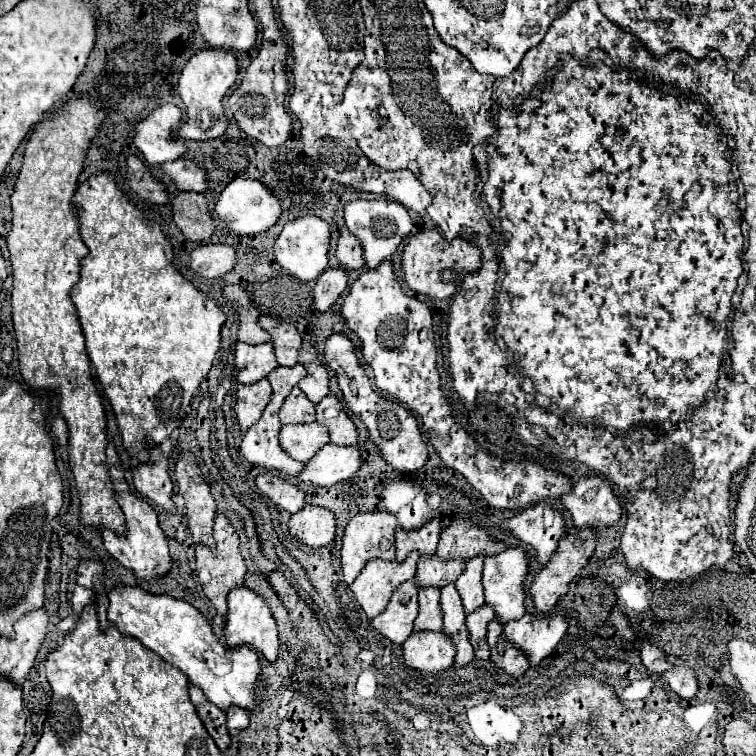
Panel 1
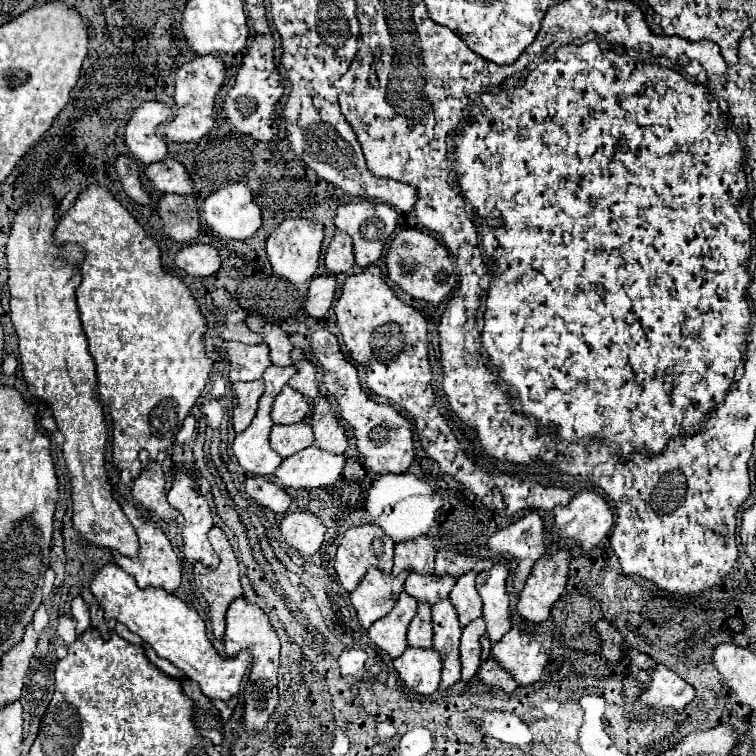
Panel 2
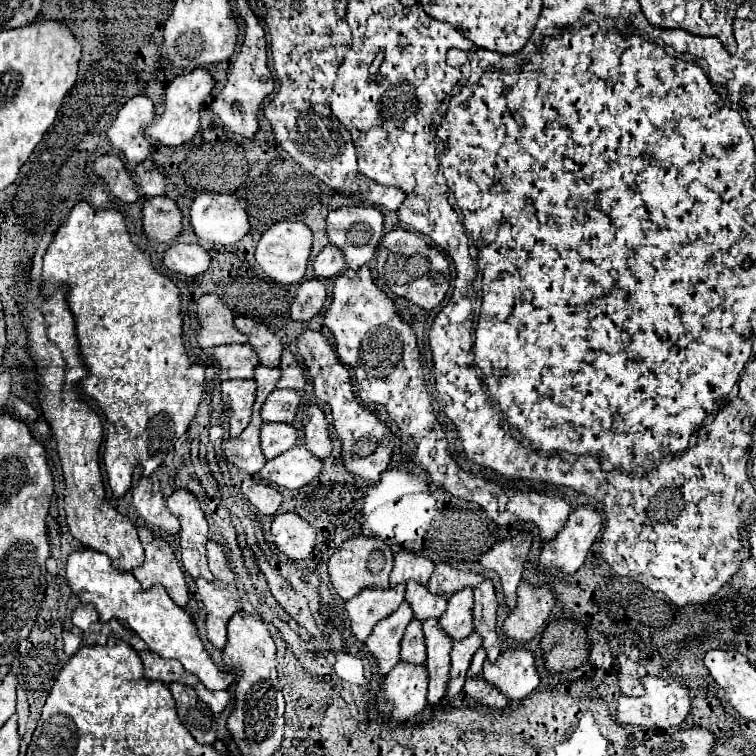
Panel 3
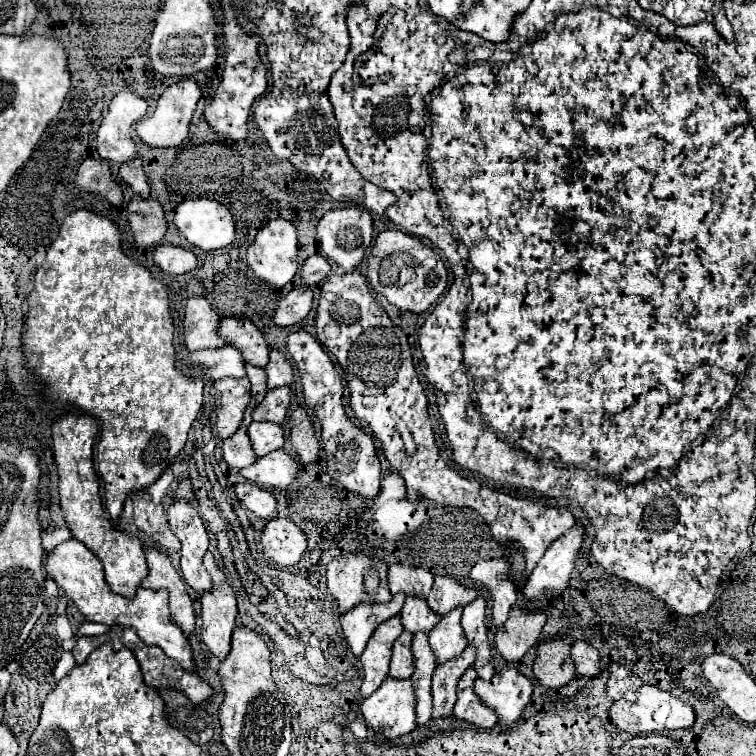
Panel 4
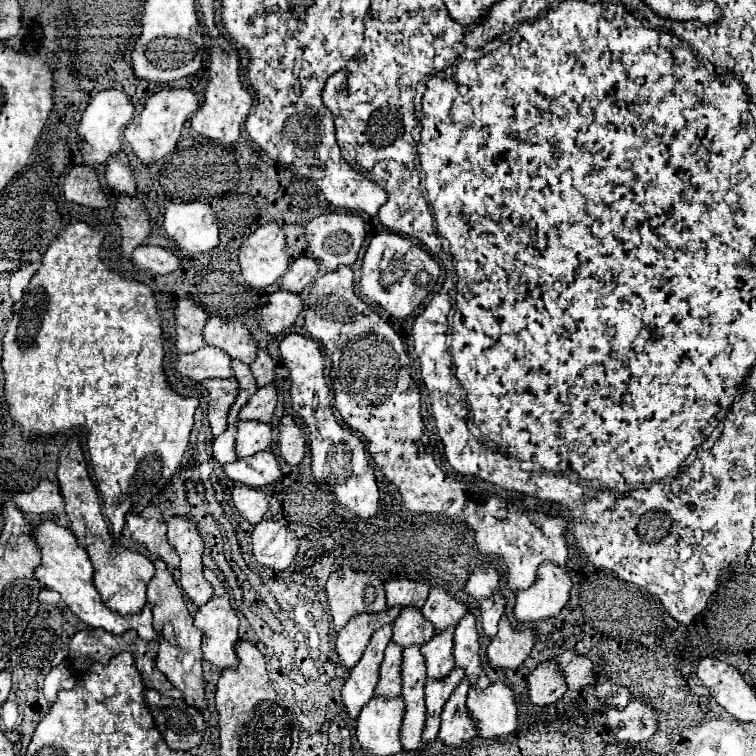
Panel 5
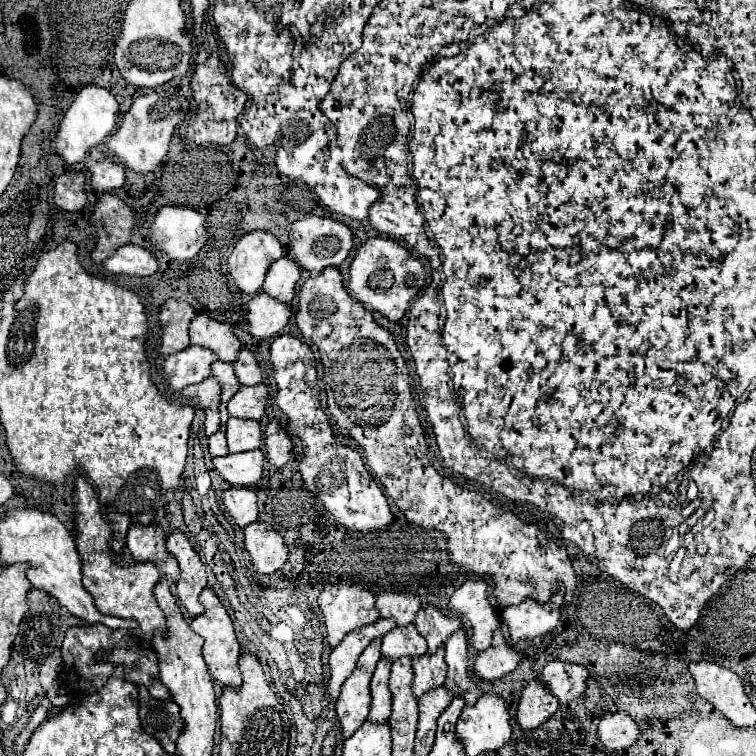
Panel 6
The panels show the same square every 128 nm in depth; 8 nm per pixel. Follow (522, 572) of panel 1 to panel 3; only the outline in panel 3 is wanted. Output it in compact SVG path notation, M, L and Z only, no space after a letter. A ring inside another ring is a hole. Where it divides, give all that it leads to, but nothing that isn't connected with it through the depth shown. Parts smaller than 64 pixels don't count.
M484 580L474 588L474 630L482 634L488 660L492 662L500 656L500 640L496 634L496 612L498 612L498 598L494 584L492 580Z

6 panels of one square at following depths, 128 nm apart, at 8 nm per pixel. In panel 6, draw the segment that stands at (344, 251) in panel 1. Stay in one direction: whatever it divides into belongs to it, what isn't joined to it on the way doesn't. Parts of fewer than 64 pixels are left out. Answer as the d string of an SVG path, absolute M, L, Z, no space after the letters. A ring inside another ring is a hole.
M284 256L270 266L268 278L264 280L262 290L278 298L280 302L292 302L296 294L296 284L300 278L302 278L302 268L294 260Z

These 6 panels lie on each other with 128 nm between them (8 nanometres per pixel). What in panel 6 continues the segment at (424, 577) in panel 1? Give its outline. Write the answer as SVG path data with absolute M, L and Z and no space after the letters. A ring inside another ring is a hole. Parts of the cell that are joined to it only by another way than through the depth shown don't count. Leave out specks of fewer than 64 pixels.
M408 624L404 628L392 628L382 638L382 656L396 660L400 656L422 656L428 652L426 640L416 632L414 624Z

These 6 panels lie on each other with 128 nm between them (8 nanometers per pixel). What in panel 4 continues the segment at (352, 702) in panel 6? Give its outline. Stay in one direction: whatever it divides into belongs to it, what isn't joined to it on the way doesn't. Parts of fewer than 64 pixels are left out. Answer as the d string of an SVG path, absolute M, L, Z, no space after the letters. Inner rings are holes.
M392 616L390 620L382 622L374 630L374 636L368 640L368 644L360 656L360 660L364 664L364 682L360 686L358 702L368 698L382 684L382 680L388 676L392 644L402 634L402 630L404 630L404 626L400 624L400 616Z

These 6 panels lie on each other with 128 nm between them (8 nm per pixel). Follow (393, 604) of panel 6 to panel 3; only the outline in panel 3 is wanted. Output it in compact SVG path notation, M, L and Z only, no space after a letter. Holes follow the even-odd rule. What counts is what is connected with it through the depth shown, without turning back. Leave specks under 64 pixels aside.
M400 550L394 554L394 568L390 572L390 586L396 586L396 584L408 582L408 580L428 584L430 576L434 572L434 566L436 564L424 554Z

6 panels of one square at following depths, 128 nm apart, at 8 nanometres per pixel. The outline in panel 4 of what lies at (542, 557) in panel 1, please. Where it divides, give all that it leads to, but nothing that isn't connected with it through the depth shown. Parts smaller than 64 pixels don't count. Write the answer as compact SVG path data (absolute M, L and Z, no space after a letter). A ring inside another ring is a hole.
M506 558L482 560L472 568L470 578L488 590L492 600L492 622L494 626L502 626L518 600L516 586L510 580L510 562Z

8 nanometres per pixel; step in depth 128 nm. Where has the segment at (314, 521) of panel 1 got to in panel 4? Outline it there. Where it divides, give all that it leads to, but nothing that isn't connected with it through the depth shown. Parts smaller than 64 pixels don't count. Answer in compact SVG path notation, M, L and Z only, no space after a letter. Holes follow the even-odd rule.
M272 518L262 532L262 546L280 566L294 566L306 552L306 534L290 518Z

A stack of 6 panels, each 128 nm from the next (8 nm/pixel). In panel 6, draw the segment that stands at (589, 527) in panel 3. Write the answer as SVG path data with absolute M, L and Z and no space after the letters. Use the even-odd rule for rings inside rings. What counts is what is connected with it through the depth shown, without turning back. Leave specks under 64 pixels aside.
M558 586L558 592L550 596L548 602L538 602L538 600L524 600L518 606L508 606L502 616L510 626L510 636L514 642L524 640L524 638L536 638L548 634L560 618L564 606L564 590Z

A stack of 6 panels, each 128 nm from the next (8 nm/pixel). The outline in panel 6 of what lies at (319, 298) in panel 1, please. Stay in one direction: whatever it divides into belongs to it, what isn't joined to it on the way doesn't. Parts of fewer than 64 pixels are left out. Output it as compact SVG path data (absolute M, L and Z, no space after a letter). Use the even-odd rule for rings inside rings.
M258 294L248 302L246 308L246 330L258 340L276 336L292 316L292 308L288 308L288 304L268 294Z

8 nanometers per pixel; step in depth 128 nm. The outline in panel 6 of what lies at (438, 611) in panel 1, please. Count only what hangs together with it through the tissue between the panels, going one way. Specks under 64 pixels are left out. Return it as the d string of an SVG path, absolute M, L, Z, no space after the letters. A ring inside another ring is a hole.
M380 658L376 670L374 670L374 676L372 676L372 684L370 684L370 690L372 690L372 706L370 706L370 714L368 714L368 720L370 722L376 722L376 724L382 724L388 720L390 716L390 708L392 708L392 694L388 692L388 672L392 668L392 660L384 660Z

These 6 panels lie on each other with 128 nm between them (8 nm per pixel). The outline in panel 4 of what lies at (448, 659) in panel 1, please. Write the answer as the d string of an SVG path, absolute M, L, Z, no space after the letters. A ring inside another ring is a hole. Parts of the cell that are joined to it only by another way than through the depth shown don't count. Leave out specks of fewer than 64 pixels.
M388 676L368 700L362 700L360 710L366 724L390 740L412 732L416 728L416 694L412 692L412 680Z

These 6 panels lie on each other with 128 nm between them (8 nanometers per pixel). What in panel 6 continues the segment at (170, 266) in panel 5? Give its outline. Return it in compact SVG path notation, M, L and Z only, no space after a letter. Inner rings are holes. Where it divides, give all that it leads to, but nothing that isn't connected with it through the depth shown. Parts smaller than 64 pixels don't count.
M128 244L128 246L122 246L120 250L116 250L104 262L104 268L108 272L112 272L112 274L152 276L160 268L160 262L158 262L158 258L150 250L140 248L136 244Z

